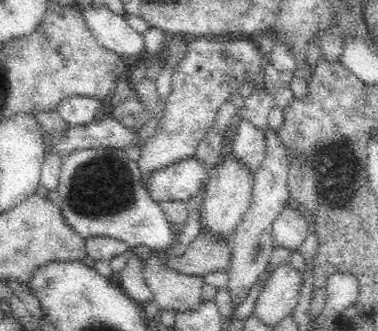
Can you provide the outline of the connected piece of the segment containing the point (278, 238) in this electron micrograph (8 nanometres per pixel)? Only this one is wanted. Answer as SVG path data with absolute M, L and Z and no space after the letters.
M287 206L274 222L272 237L277 247L290 252L298 251L309 235L310 224L303 219L300 209L292 210Z

